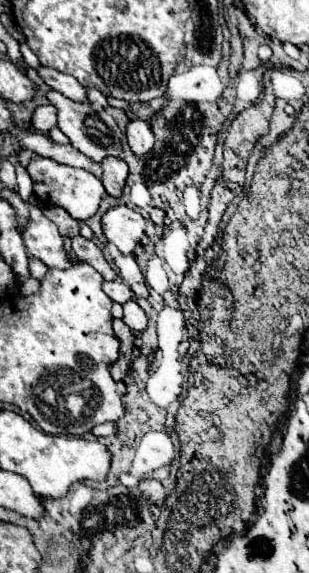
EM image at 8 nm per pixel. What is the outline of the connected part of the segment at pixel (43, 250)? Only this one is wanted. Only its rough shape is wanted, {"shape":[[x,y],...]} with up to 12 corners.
{"shape":[[47,217],[23,229],[31,257],[47,267],[71,267],[63,237]]}

